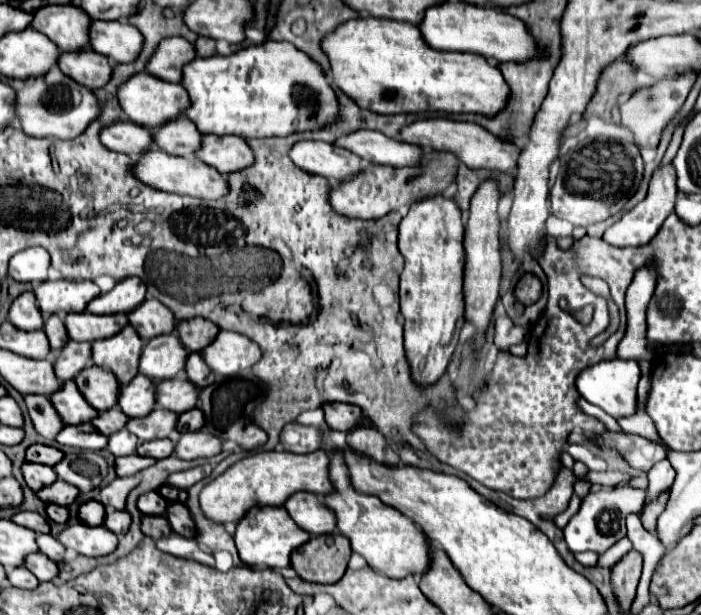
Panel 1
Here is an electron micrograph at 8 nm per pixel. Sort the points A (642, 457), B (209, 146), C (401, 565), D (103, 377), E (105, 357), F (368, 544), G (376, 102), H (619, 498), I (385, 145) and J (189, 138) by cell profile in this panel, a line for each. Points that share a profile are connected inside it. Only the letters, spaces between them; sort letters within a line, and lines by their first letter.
A
B
C F
D
E
G
H
I
J

